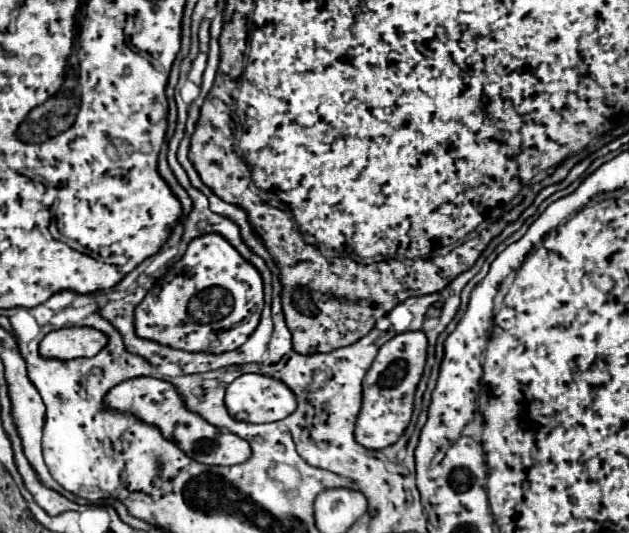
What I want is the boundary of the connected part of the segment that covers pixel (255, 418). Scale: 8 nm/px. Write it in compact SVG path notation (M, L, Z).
M242 374L226 390L226 408L230 416L234 416L236 420L254 422L254 424L276 422L296 410L296 396L282 380L264 374Z

